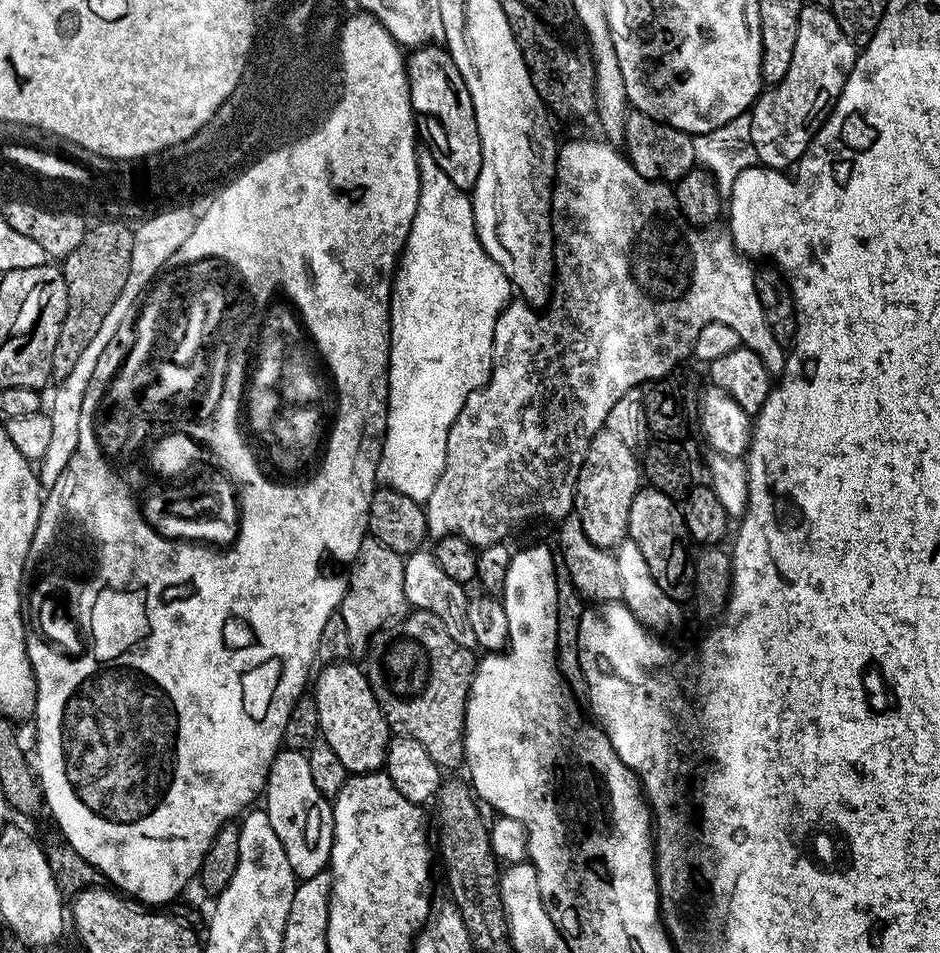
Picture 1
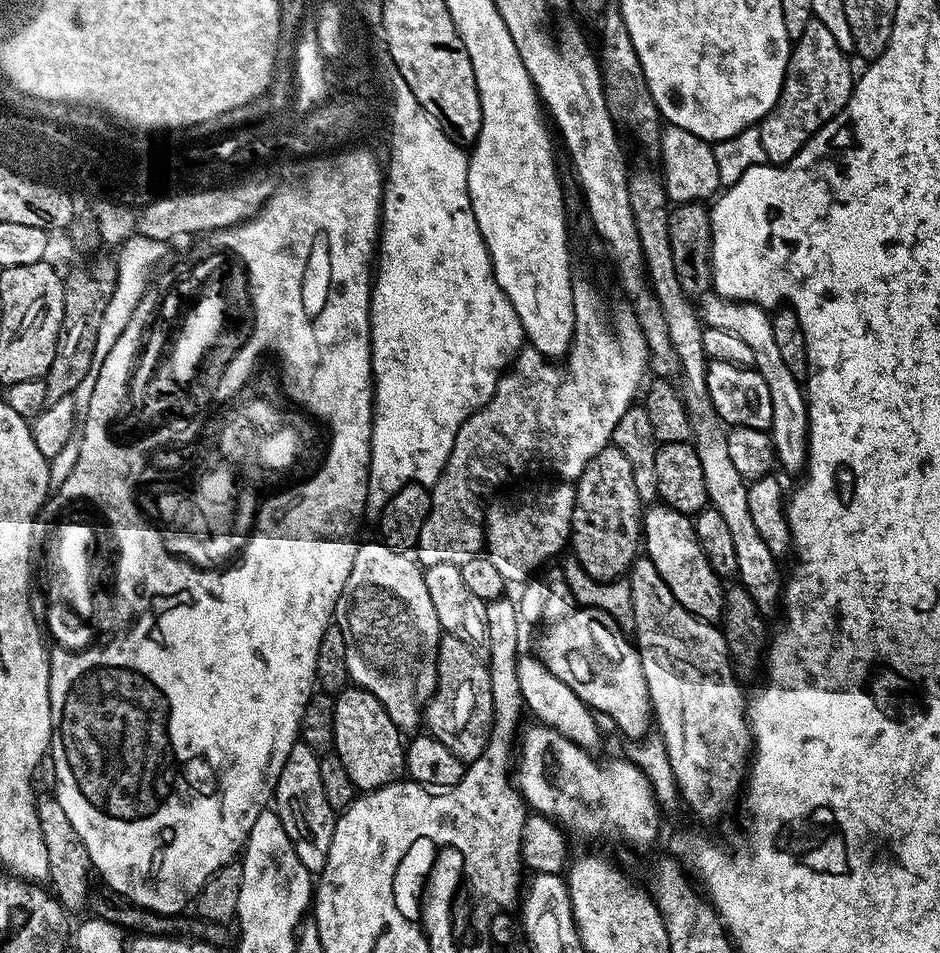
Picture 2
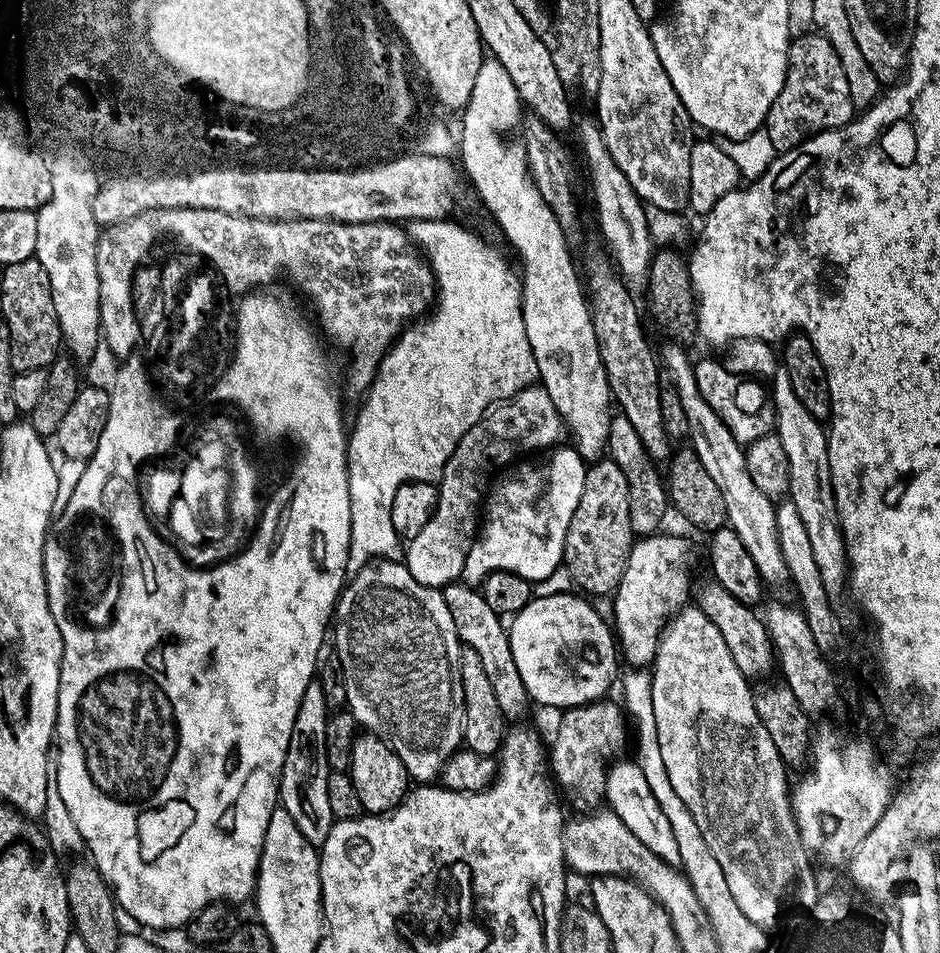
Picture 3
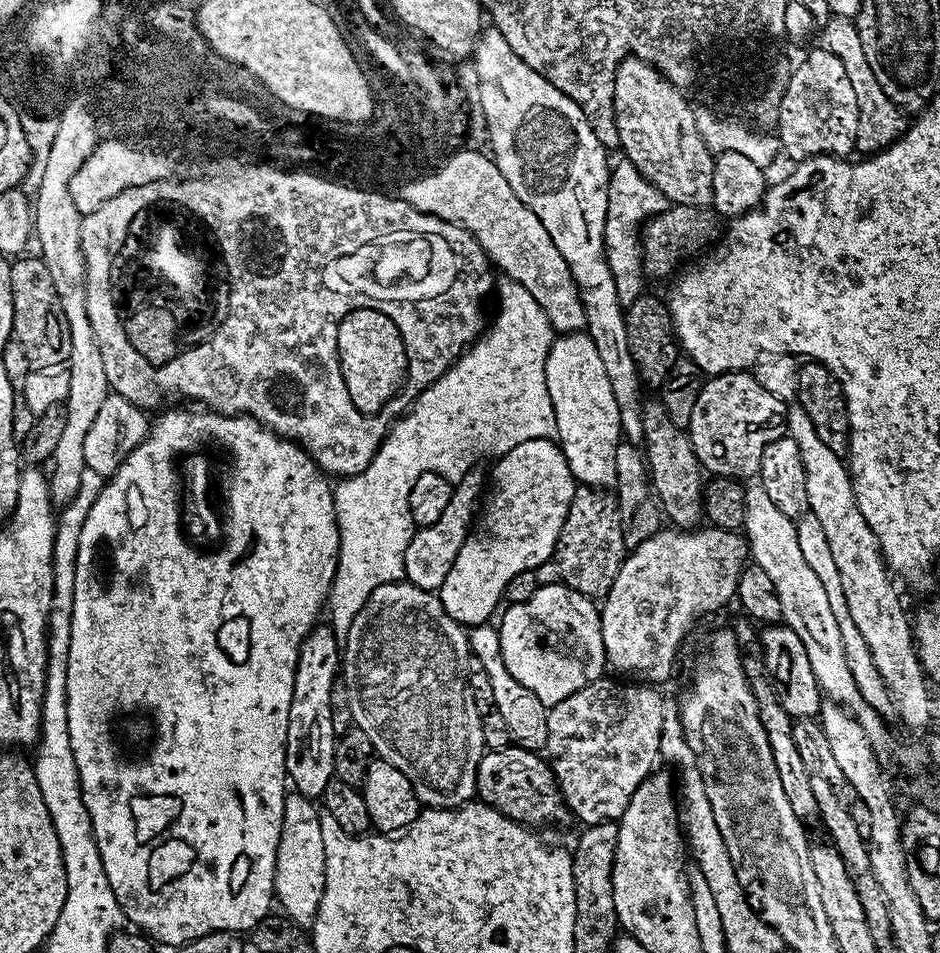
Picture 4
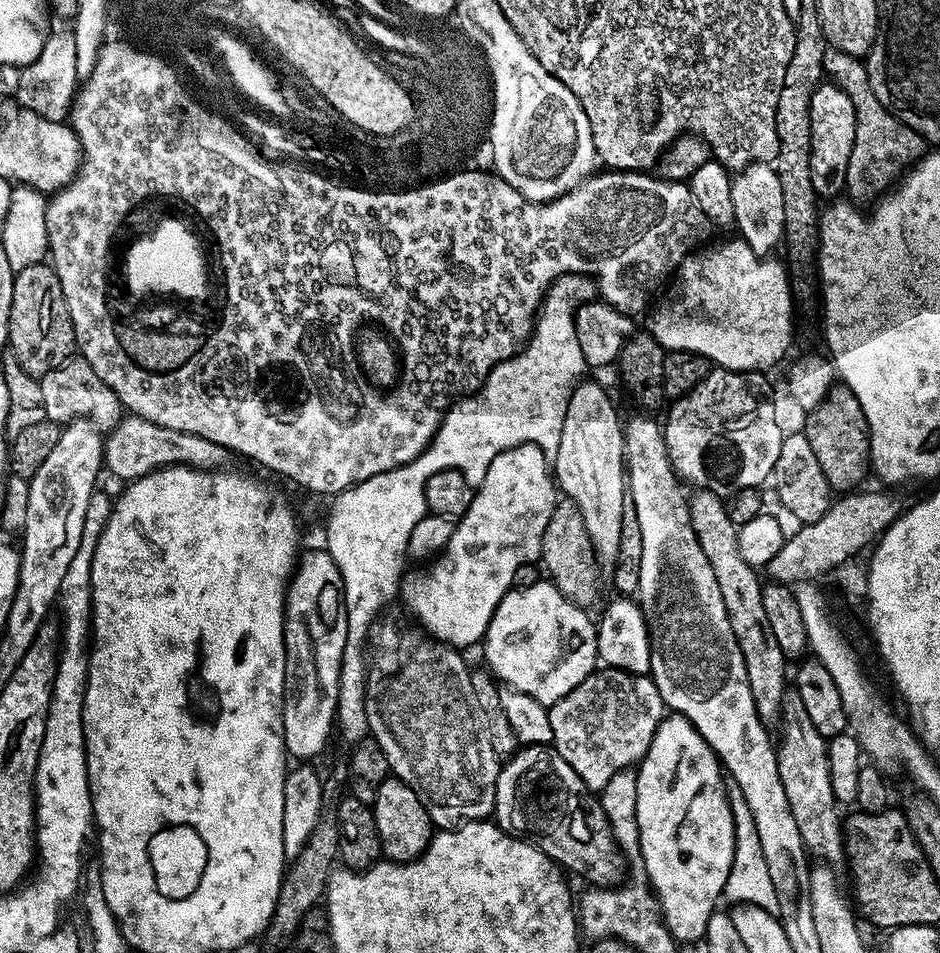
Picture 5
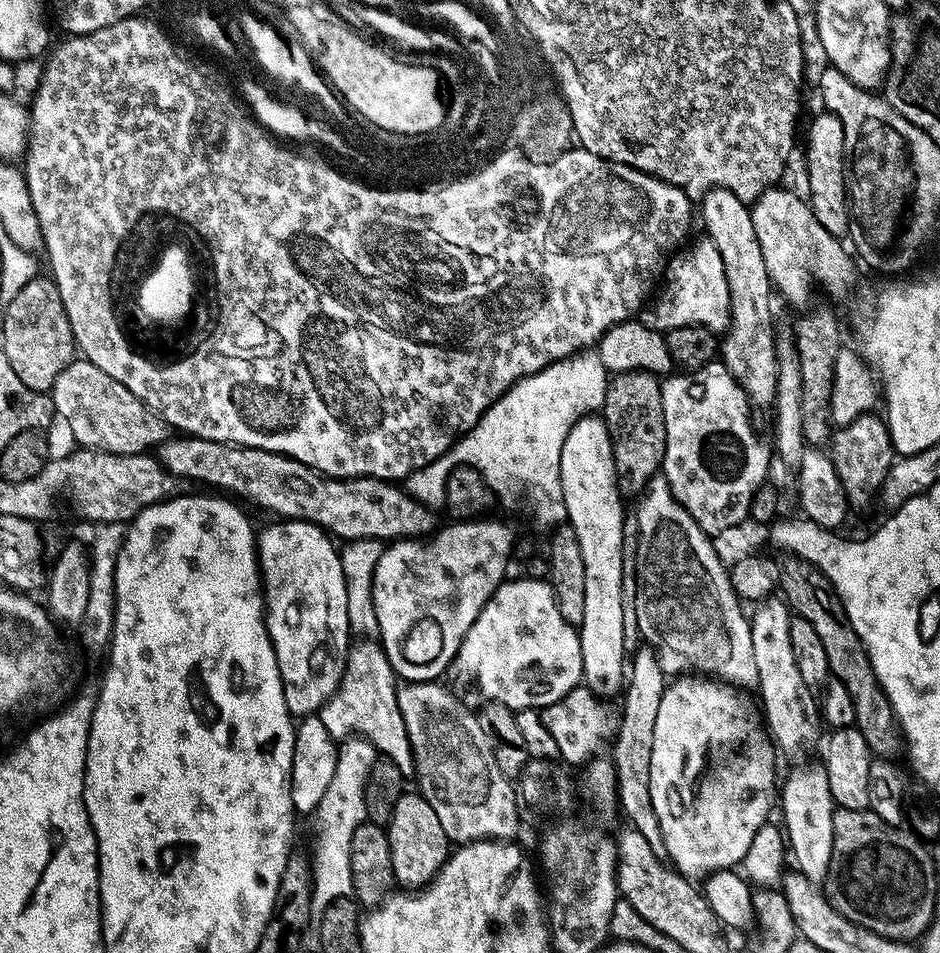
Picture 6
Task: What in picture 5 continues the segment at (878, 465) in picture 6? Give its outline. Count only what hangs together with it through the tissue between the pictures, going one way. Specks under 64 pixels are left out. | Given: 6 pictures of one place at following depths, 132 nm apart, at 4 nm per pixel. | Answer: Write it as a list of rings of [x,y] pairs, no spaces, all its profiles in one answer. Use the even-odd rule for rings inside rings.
[[[842,382],[832,385],[827,400],[824,400],[805,418],[804,437],[810,442],[810,450],[814,450],[814,458],[818,458],[818,466],[822,466],[822,474],[826,474],[826,482],[833,493],[848,494],[859,489],[864,475],[869,475],[872,455],[870,454],[870,438],[866,414],[862,414],[862,406],[858,398]]]

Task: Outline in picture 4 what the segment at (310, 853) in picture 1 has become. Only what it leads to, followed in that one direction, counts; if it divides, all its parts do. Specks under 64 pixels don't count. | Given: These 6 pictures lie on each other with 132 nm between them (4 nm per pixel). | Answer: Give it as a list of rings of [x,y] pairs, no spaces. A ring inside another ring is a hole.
[[[313,627],[311,631],[300,641],[300,650],[296,654],[296,673],[292,683],[292,701],[288,711],[288,729],[284,739],[284,774],[287,783],[295,791],[309,798],[323,797],[326,782],[333,779],[332,763],[334,762],[334,750],[337,737],[330,726],[331,698],[334,695],[332,683],[337,683],[338,669],[342,664],[342,648],[338,643],[338,636],[331,632],[333,629]]]

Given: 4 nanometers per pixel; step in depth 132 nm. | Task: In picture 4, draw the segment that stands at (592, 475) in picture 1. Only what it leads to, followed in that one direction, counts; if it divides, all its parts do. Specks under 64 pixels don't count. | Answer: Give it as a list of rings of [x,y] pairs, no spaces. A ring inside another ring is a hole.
[[[596,486],[577,487],[560,533],[556,535],[554,549],[559,579],[567,588],[589,598],[600,598],[607,593],[626,555],[617,497],[604,492],[607,491]]]

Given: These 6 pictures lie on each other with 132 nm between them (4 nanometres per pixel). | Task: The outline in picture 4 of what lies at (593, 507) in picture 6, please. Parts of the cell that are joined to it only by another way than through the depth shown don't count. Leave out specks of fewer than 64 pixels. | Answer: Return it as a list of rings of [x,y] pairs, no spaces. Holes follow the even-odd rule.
[[[587,331],[557,335],[544,369],[550,402],[556,411],[558,443],[573,480],[584,486],[615,485],[615,448],[622,443],[620,411],[602,367],[602,358],[598,358],[598,350]]]

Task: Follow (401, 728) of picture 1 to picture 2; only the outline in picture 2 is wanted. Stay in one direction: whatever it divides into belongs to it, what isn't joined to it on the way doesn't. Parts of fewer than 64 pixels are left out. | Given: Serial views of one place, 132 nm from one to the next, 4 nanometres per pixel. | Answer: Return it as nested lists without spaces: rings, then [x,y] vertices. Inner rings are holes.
[[[447,634],[441,635],[440,647],[436,649],[436,690],[428,700],[422,713],[422,724],[427,735],[432,736],[450,754],[459,760],[471,762],[483,754],[492,736],[492,679],[488,673],[488,665],[466,642]]]

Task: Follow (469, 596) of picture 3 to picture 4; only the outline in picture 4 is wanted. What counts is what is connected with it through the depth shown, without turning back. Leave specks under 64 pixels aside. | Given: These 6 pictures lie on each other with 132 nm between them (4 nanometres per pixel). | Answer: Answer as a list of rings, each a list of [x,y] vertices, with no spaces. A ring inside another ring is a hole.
[[[491,623],[475,625],[469,632],[472,632],[468,636],[468,644],[472,647],[471,651],[480,659],[485,674],[490,678],[491,707],[496,707],[495,715],[500,723],[506,726],[509,741],[517,748],[539,753],[547,742],[548,713],[546,706],[529,688],[519,684],[510,674],[510,670],[506,670],[504,659],[500,654],[500,633]]]

